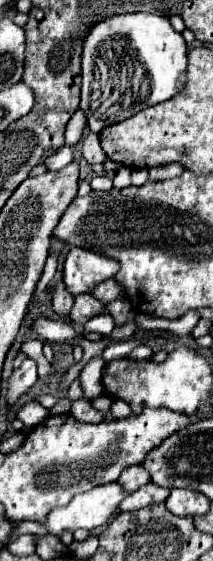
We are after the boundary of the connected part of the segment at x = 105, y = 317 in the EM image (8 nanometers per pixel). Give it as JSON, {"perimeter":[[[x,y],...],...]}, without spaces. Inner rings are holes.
{"perimeter":[[[107,310],[99,312],[95,318],[91,318],[85,326],[83,326],[83,336],[89,334],[89,332],[97,332],[101,336],[109,336],[111,330],[115,328],[114,319],[111,318],[111,314]]]}

